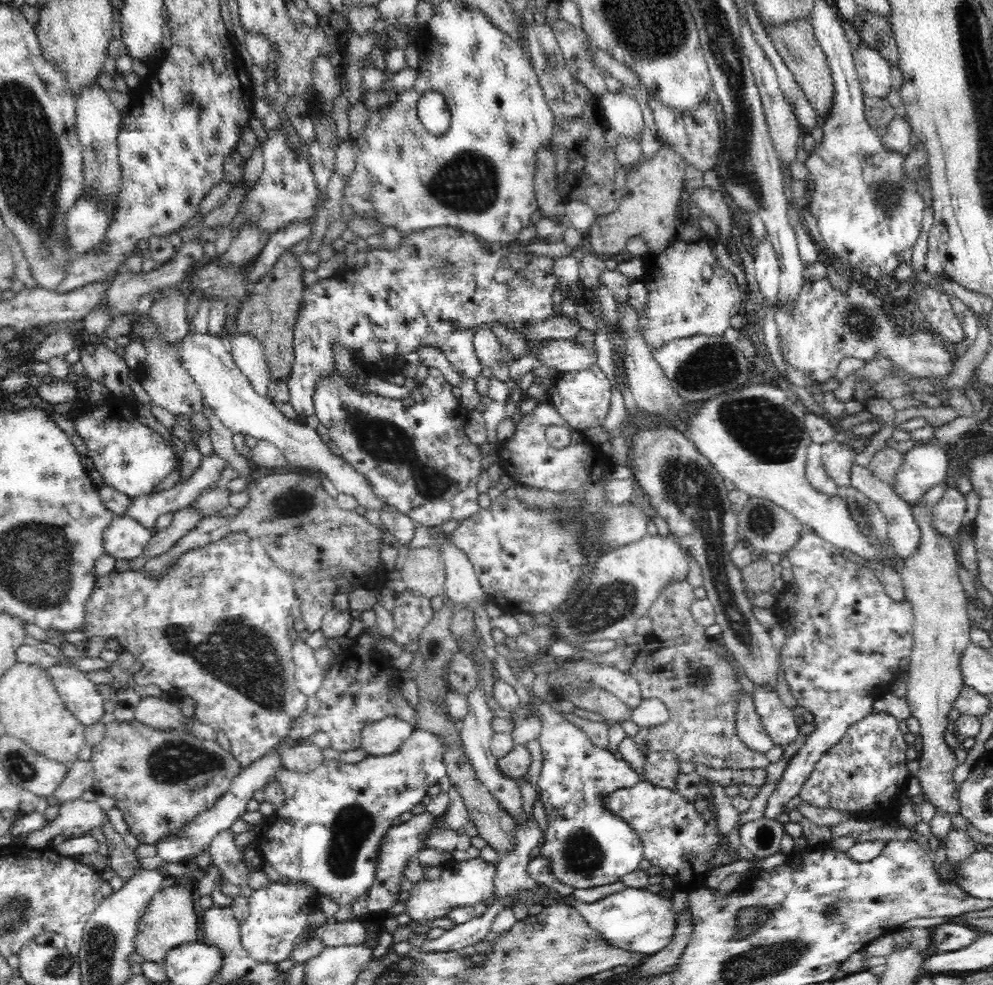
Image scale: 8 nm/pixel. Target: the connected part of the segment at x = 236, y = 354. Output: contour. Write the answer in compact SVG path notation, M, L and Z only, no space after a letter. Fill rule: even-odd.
M234 334L231 338L228 350L234 358L238 369L242 370L254 391L262 397L267 397L270 390L270 381L266 377L266 361L264 361L264 353L262 347L258 345L258 341L252 336L242 336Z

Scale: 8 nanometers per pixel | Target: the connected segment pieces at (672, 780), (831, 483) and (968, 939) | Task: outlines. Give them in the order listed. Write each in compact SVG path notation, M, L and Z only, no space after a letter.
M654 752L645 756L644 780L676 791L676 778L680 772L678 757L670 752Z
M813 443L807 448L807 459L805 462L805 478L812 487L828 495L839 495L841 490L835 481L828 476L822 463L823 447L820 443Z
M948 922L938 925L931 936L931 944L934 942L932 950L950 953L968 946L973 942L976 935L976 928L961 922Z

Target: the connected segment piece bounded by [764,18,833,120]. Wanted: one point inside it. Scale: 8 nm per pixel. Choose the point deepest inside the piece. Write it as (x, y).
(796, 42)

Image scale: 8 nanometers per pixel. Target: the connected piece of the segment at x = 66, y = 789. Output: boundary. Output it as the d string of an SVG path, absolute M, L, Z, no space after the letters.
M77 760L70 764L64 780L53 792L54 798L60 802L80 799L82 793L92 788L95 777L93 762L89 760Z

